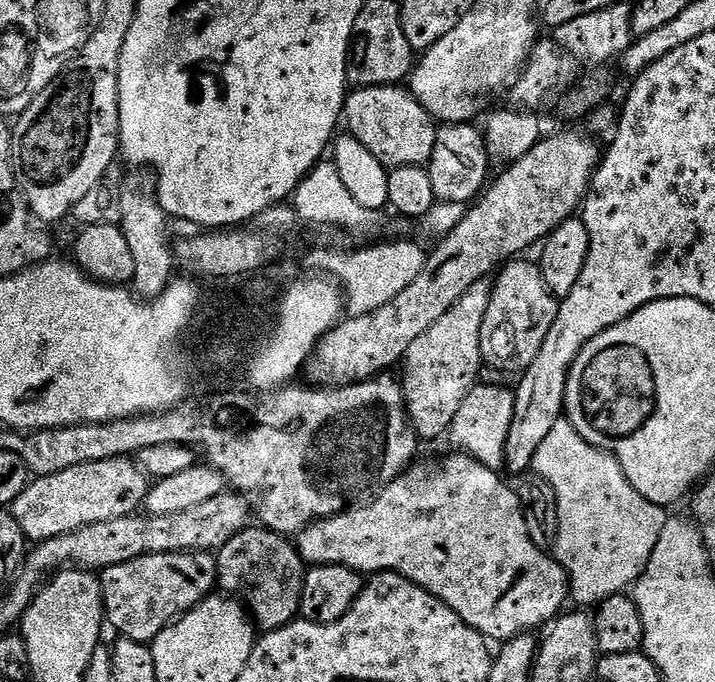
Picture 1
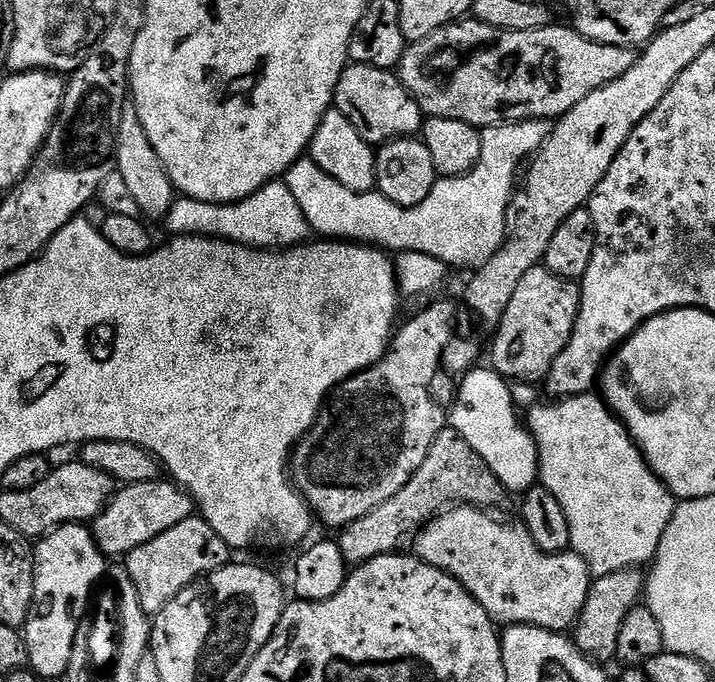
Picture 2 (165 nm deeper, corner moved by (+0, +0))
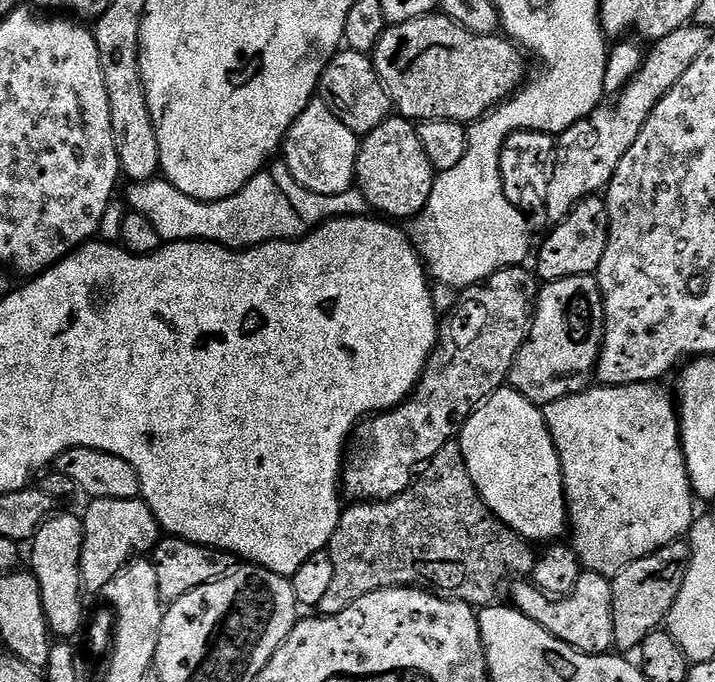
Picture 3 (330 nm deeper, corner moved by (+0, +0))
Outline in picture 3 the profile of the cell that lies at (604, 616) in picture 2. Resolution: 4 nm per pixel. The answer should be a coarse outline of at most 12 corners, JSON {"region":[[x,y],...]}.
{"region":[[678,539],[611,577],[614,645],[667,621],[691,553]]}

